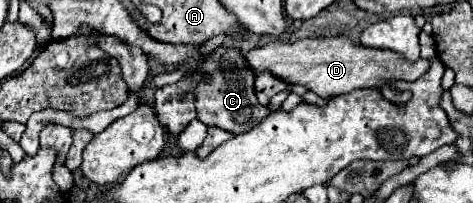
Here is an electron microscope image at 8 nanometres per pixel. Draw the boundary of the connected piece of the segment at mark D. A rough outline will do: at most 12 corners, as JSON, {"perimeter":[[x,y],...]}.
{"perimeter":[[345,35],[275,41],[245,53],[319,97],[415,81],[427,59],[355,45]]}

